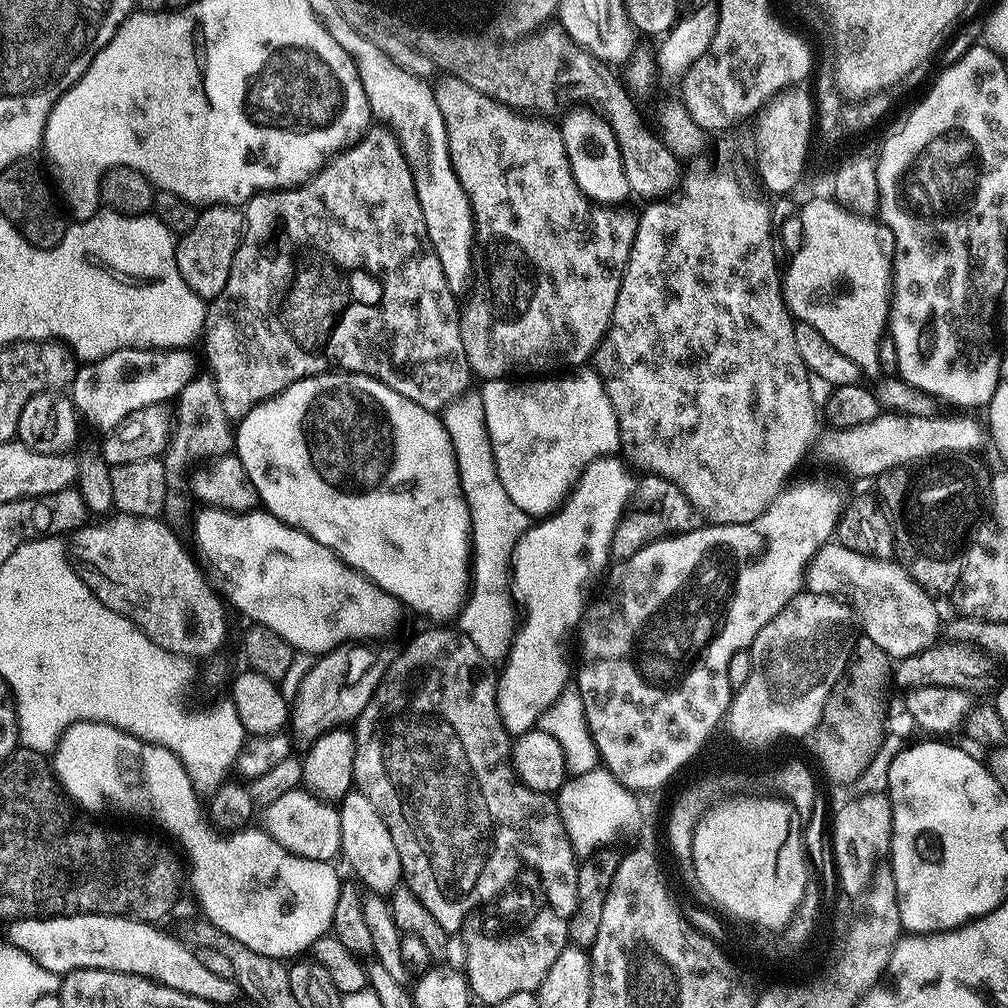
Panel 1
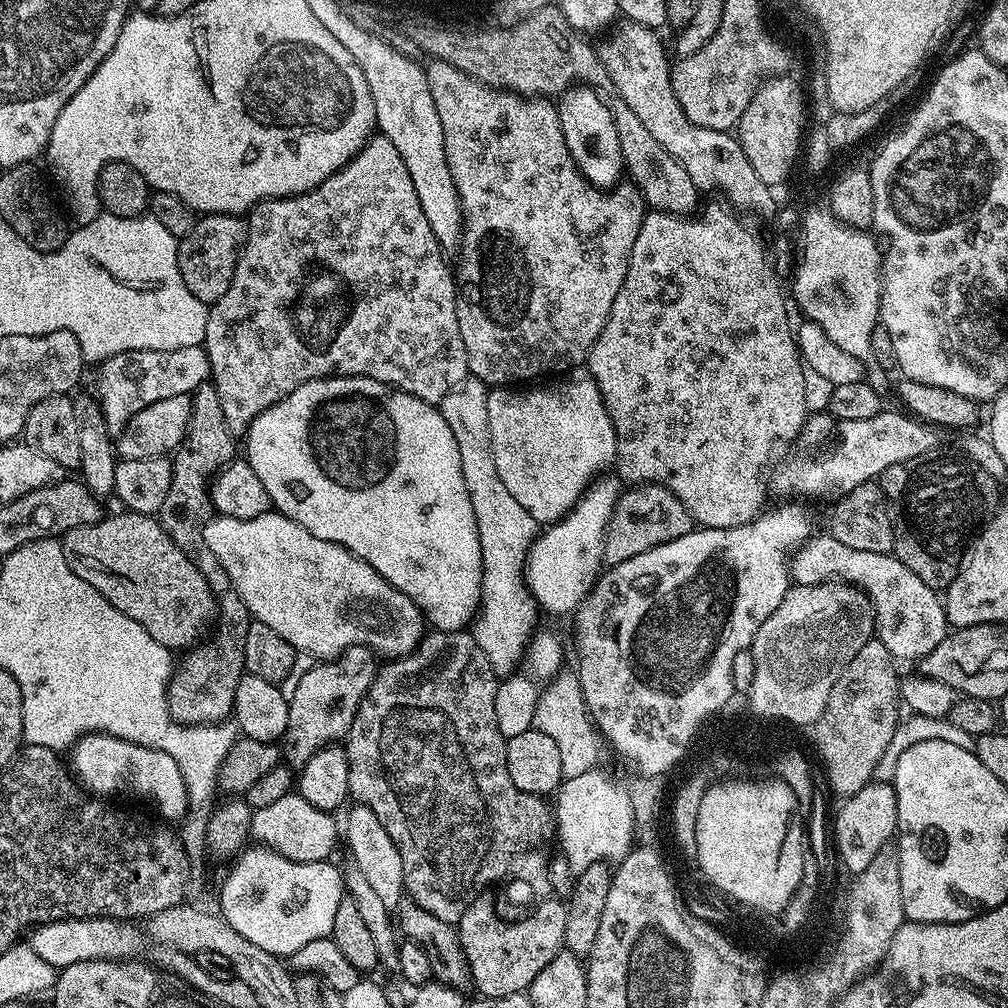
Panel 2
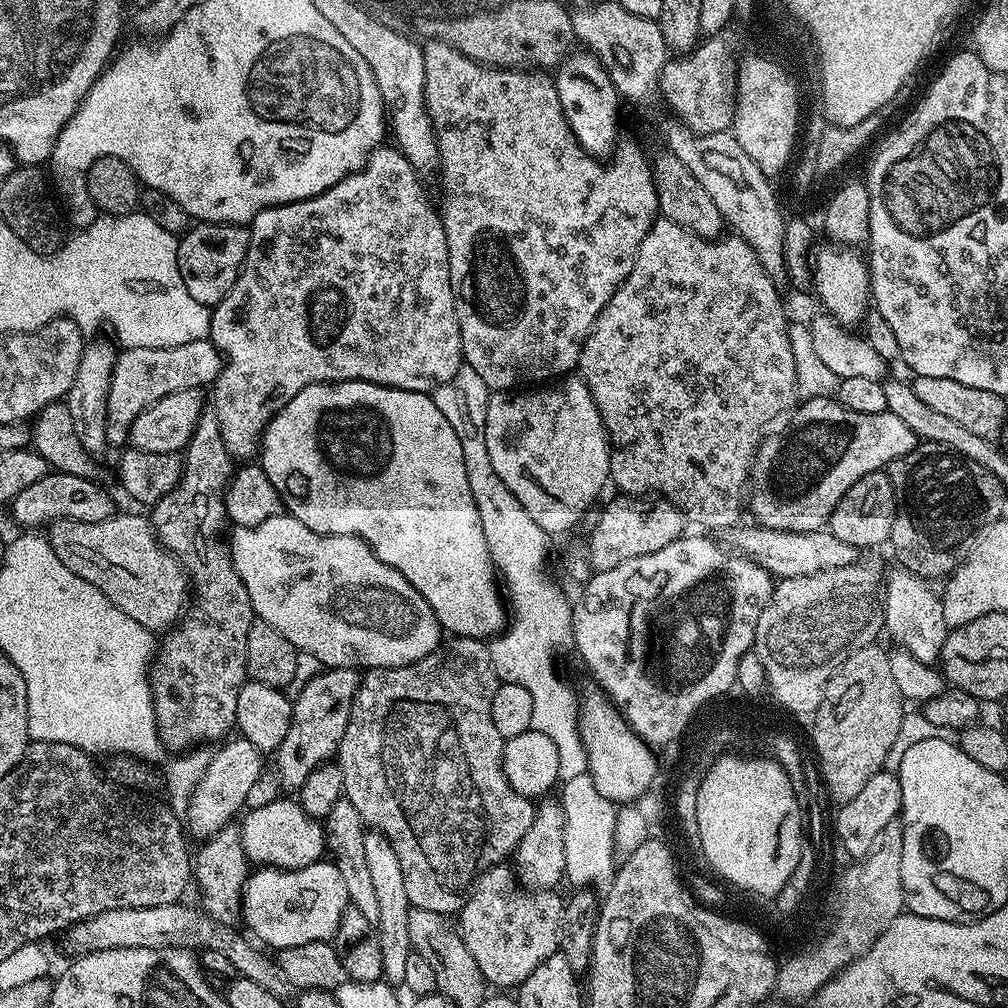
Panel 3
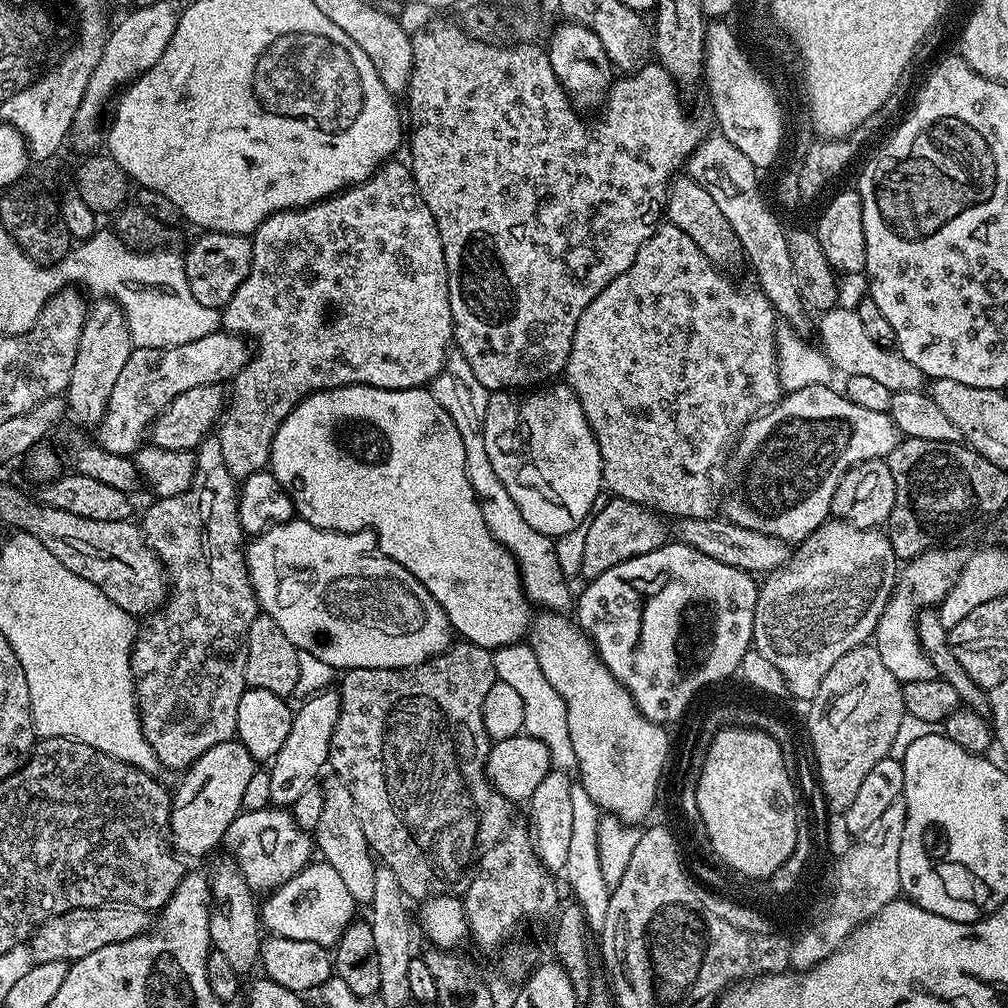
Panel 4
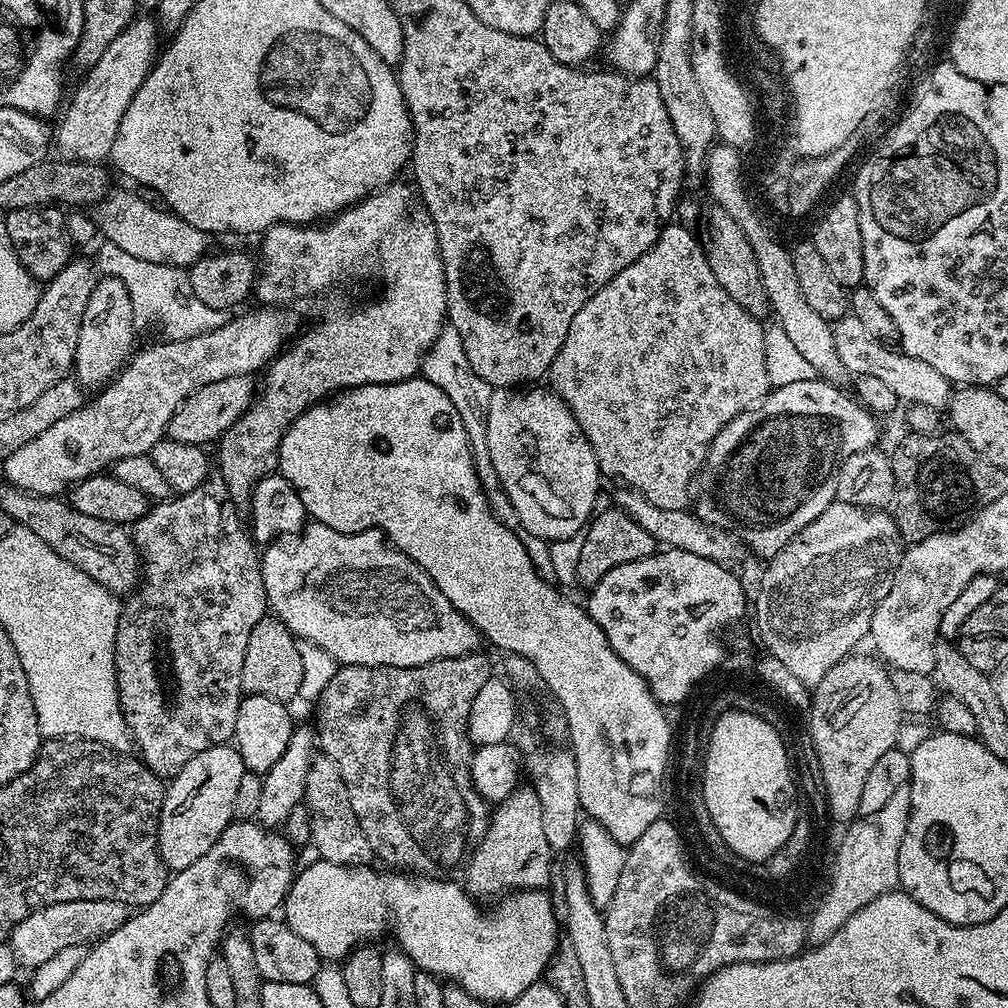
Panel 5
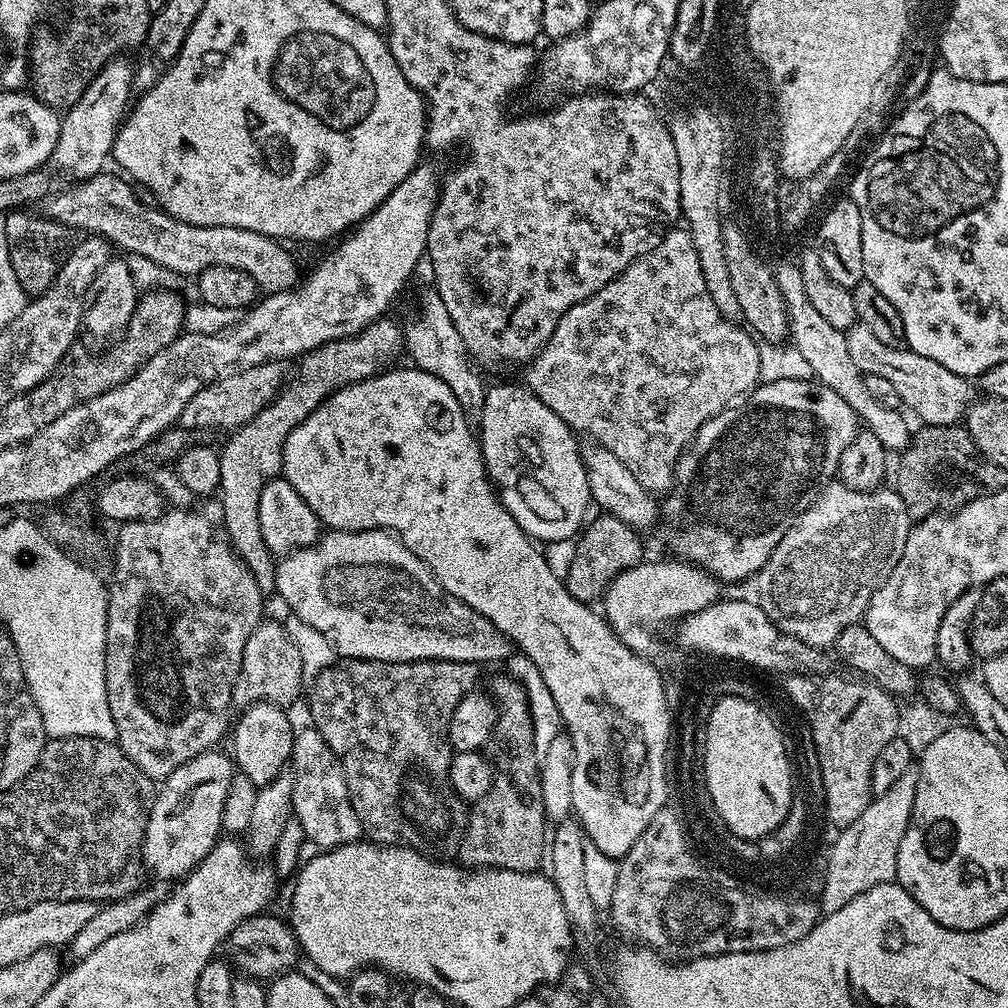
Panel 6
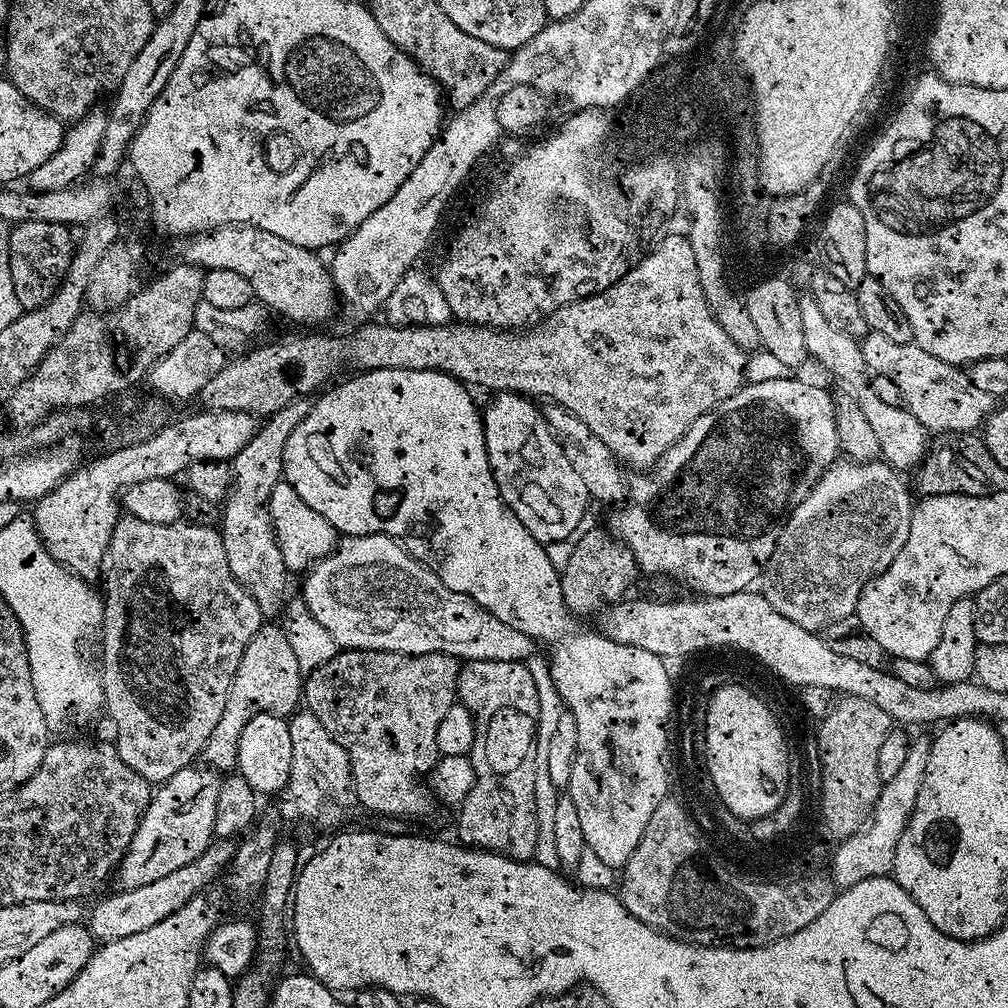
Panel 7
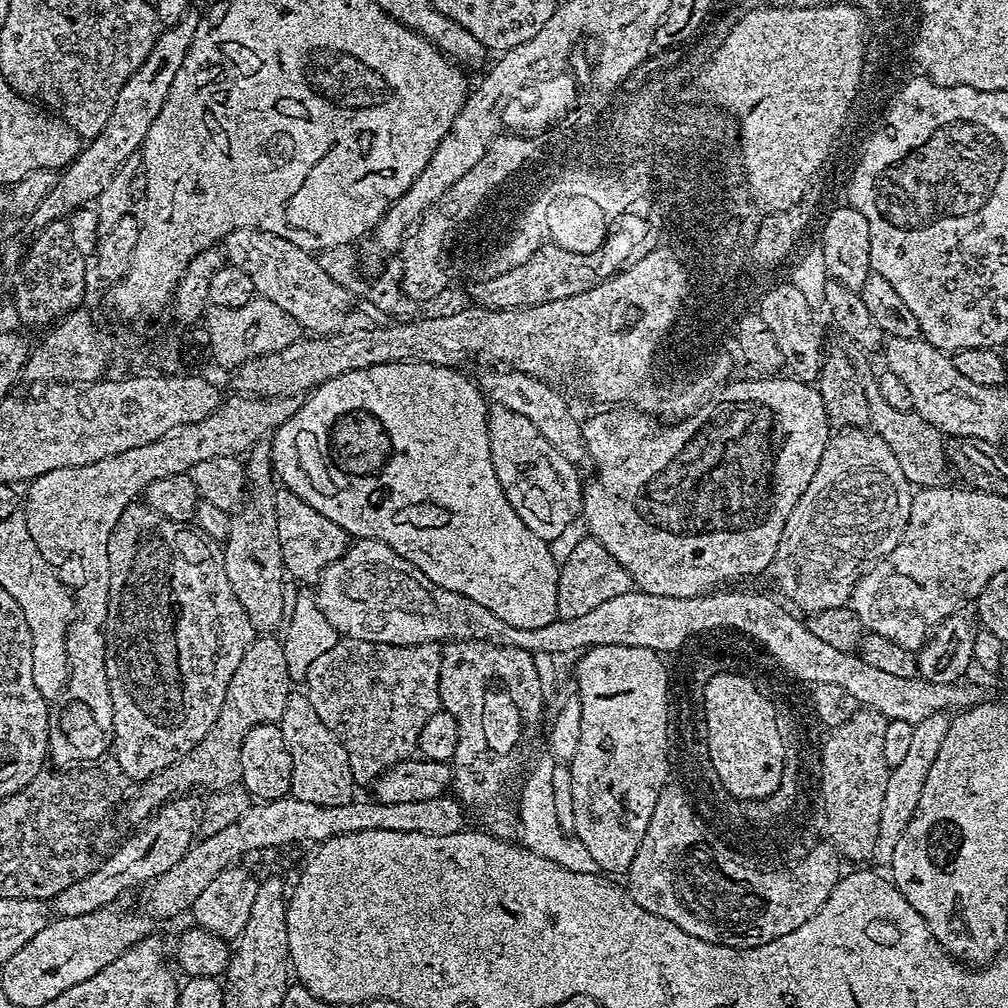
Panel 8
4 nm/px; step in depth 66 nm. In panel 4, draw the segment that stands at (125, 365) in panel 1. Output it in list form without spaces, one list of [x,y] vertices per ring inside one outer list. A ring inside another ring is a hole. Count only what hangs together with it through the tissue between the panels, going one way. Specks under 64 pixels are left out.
[[[223,330],[206,334],[206,338],[197,338],[194,342],[186,342],[186,346],[133,347],[130,358],[126,358],[122,375],[118,382],[114,382],[106,414],[98,425],[99,446],[110,454],[132,456],[145,443],[153,422],[162,410],[166,410],[166,406],[170,406],[170,402],[174,402],[174,398],[178,398],[178,394],[186,394],[186,390],[194,390],[194,386],[231,381],[247,366],[249,359],[250,348],[245,337]]]

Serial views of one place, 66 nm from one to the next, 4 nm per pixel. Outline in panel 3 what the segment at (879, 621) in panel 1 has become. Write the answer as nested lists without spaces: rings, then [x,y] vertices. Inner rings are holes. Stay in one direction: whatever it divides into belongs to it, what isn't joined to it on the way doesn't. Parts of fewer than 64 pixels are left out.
[[[755,522],[741,523],[731,529],[731,547],[741,556],[748,557],[755,564],[771,572],[773,577],[785,580],[809,576],[819,572],[844,570],[858,556],[858,550],[846,542],[842,542],[831,530],[819,532],[783,532],[773,528],[765,528]],[[852,560],[852,561],[851,561]],[[899,566],[893,567],[892,573],[887,573],[886,579],[882,584],[882,595],[884,598],[884,627],[887,635],[892,635],[897,640],[899,647],[903,651],[909,652],[914,658],[918,658],[918,662],[929,666],[937,663],[942,646],[946,642],[949,634],[948,623],[946,622],[946,614],[942,614],[942,599],[938,595],[931,583],[925,580],[923,576],[916,576],[909,572],[906,568]]]

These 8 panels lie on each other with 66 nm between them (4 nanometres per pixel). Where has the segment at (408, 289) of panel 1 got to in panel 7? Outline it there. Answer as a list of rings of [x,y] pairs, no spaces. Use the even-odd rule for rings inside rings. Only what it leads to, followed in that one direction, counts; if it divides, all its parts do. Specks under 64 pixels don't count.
[[[301,398],[282,406],[282,410],[272,413],[257,427],[254,438],[238,450],[238,454],[230,461],[232,469],[232,487],[228,489],[226,499],[222,504],[222,531],[220,537],[226,546],[226,562],[230,562],[230,574],[242,587],[246,589],[258,604],[258,610],[265,618],[276,618],[285,611],[286,595],[284,591],[288,588],[290,573],[288,567],[282,562],[282,550],[278,550],[276,535],[270,522],[270,510],[268,499],[270,490],[278,483],[281,483],[284,474],[284,451],[290,434],[310,414],[313,401],[308,398]]]

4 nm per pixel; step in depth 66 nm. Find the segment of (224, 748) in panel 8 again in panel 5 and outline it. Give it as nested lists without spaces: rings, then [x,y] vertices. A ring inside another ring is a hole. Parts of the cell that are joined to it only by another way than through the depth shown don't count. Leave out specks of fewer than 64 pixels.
[[[275,614],[263,616],[258,626],[250,630],[250,642],[246,642],[246,658],[242,658],[241,689],[249,696],[295,701],[299,697],[303,678],[302,655],[299,654],[297,641],[297,637]]]

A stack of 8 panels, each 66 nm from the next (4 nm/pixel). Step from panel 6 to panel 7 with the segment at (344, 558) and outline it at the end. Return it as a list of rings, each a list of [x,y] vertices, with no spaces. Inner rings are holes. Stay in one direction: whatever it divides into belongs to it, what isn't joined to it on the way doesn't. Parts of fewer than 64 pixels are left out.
[[[344,536],[329,556],[308,569],[303,580],[302,597],[310,614],[326,628],[340,650],[357,648],[411,656],[437,652],[460,662],[526,662],[538,652],[537,641],[522,634],[522,630],[514,630],[514,626],[506,626],[506,622],[494,618],[494,614],[478,606],[478,602],[466,594],[450,590],[391,536]]]

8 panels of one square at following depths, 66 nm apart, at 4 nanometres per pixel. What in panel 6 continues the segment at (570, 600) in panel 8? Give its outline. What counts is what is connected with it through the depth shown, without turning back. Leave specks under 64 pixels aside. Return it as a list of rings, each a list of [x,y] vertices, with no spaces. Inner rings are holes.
[[[602,514],[598,522],[590,522],[579,533],[574,550],[574,563],[570,566],[570,574],[566,574],[564,579],[569,594],[578,598],[578,602],[587,605],[599,601],[610,582],[618,578],[618,574],[638,566],[645,559],[646,553],[640,536],[637,529],[607,514]]]

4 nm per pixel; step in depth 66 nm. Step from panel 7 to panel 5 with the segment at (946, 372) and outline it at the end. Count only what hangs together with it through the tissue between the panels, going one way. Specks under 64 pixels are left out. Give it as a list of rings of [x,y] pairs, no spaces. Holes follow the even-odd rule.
[[[852,315],[844,316],[832,324],[834,346],[838,349],[838,356],[842,358],[845,373],[853,377],[862,374],[871,374],[882,381],[885,386],[894,390],[897,401],[908,400],[909,405],[921,404],[935,410],[940,410],[947,405],[953,391],[953,385],[934,366],[926,362],[918,362],[918,358],[910,358],[902,350],[893,350],[887,344],[879,344],[870,334],[866,334],[862,322]]]

